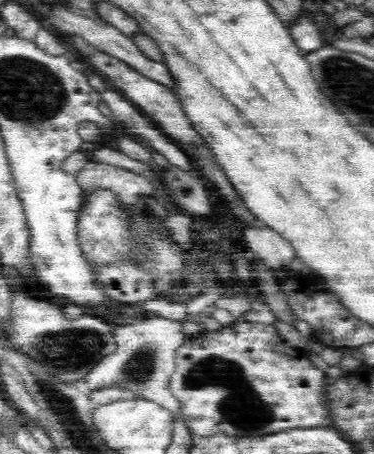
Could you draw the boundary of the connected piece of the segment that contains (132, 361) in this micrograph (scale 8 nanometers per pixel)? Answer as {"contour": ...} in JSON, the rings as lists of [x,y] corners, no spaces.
{"contour":[[[146,316],[141,321],[125,327],[115,327],[117,350],[101,359],[83,379],[90,392],[103,390],[105,386],[120,386],[136,398],[143,398],[169,410],[173,416],[180,412],[180,402],[169,389],[169,378],[173,374],[175,355],[188,338],[183,334],[185,321]]]}

